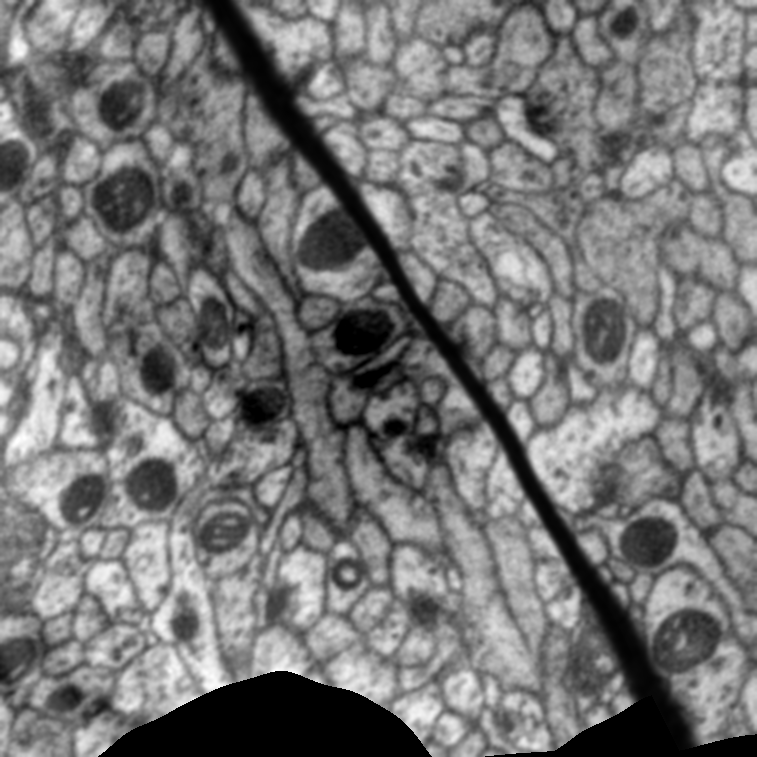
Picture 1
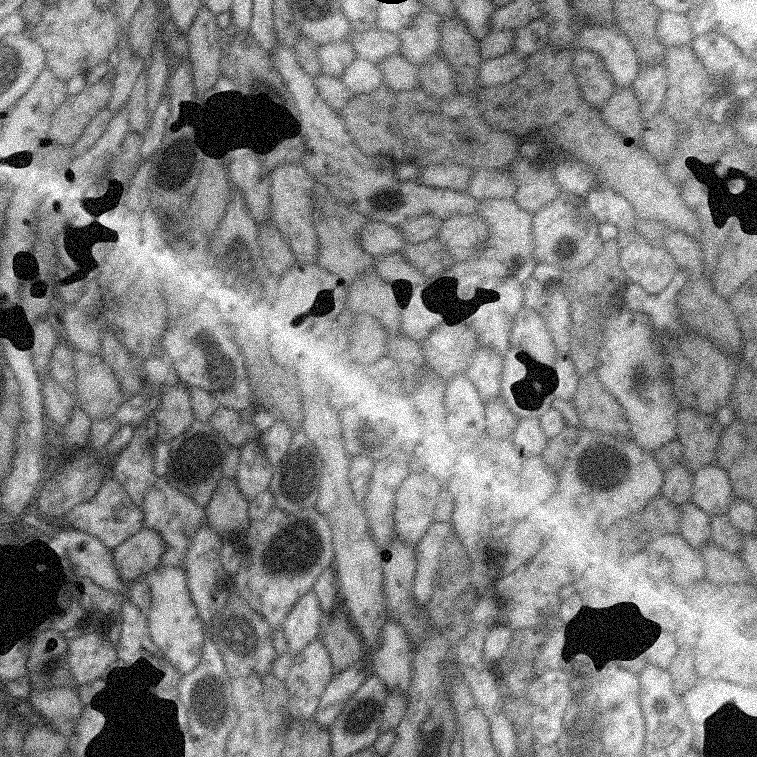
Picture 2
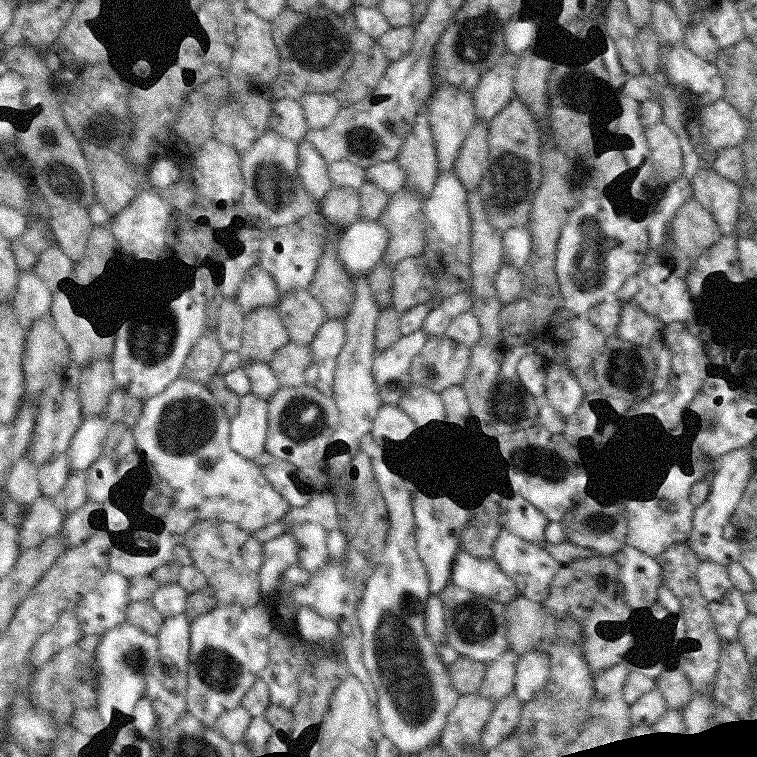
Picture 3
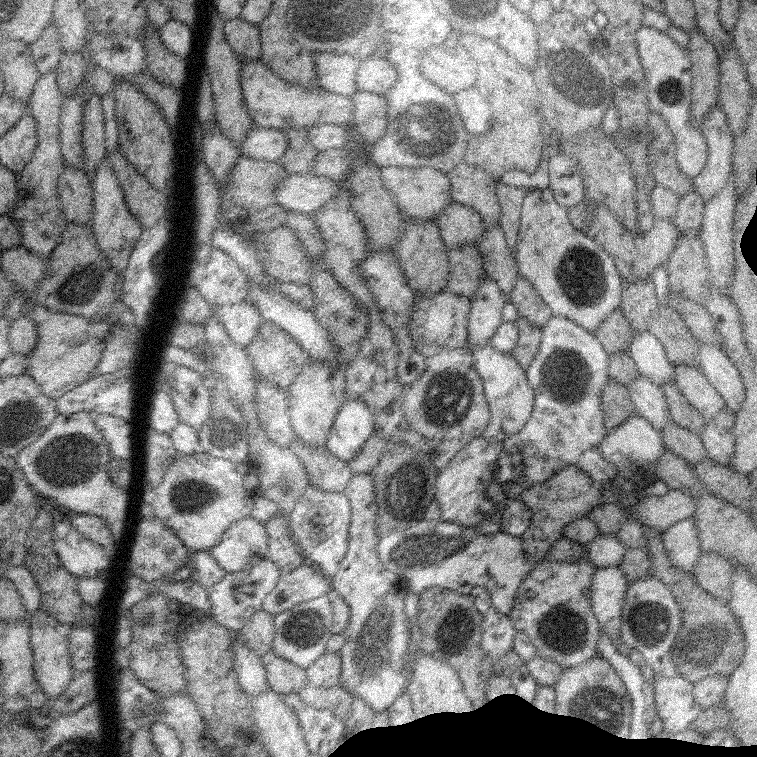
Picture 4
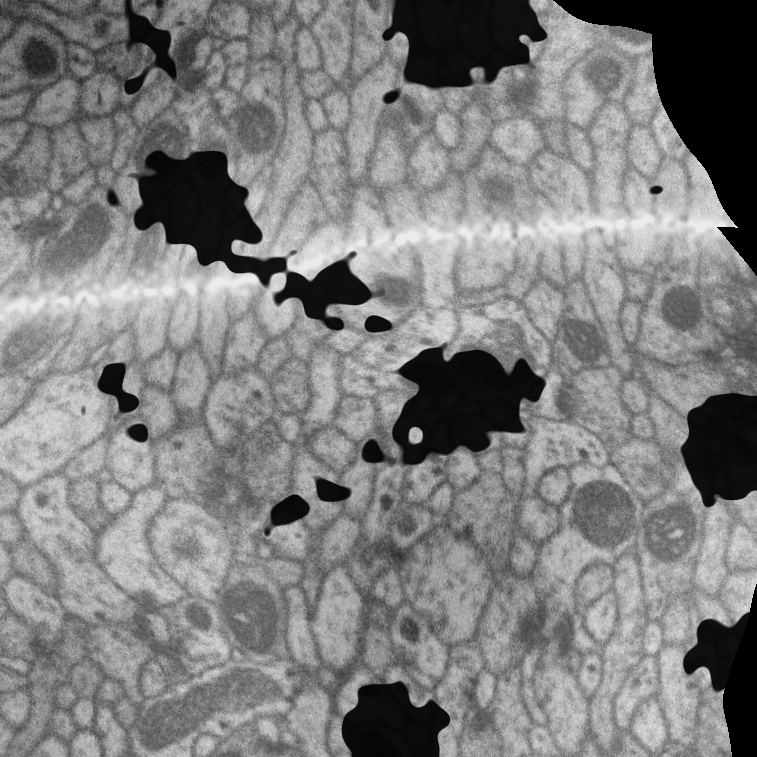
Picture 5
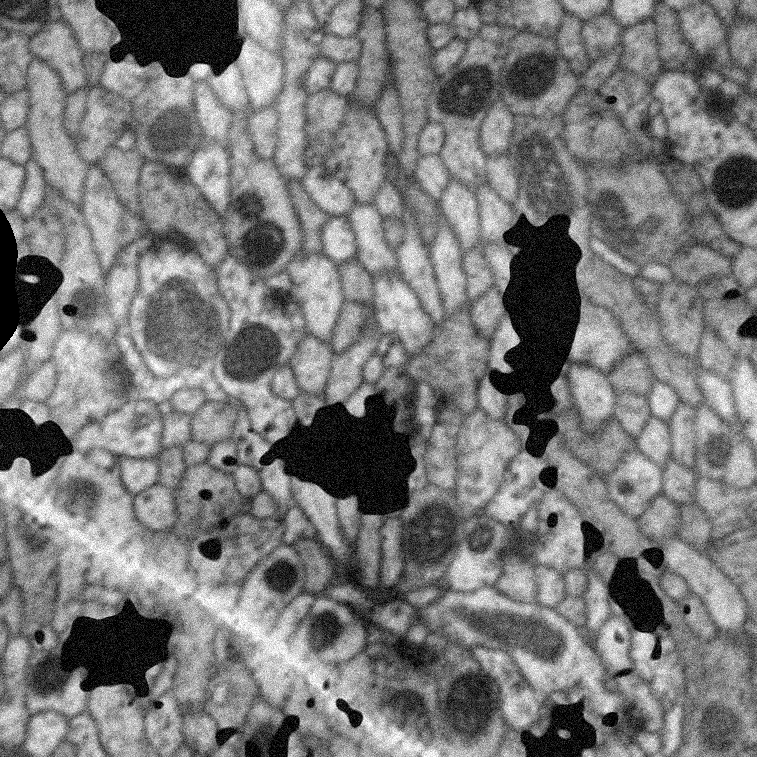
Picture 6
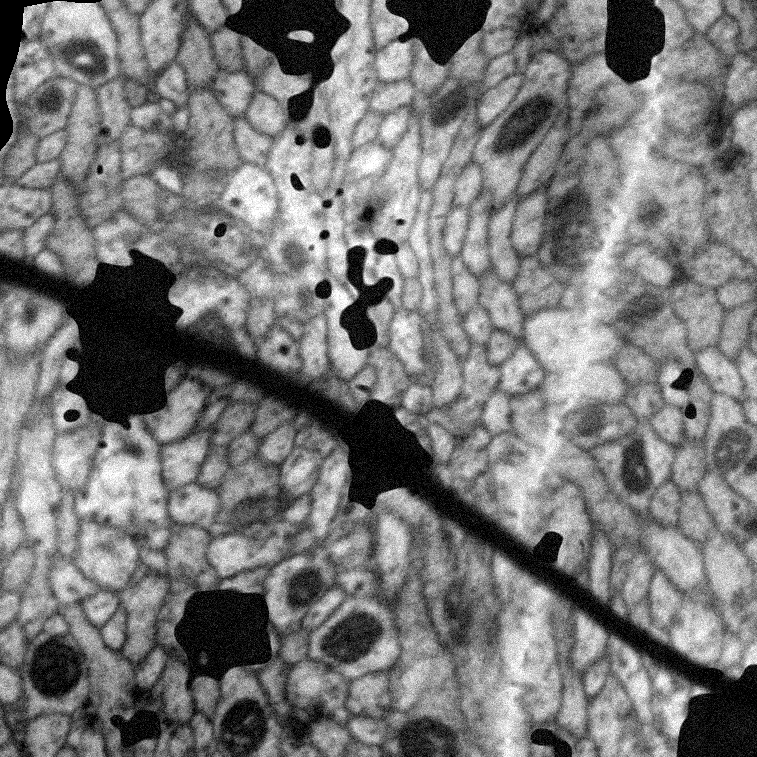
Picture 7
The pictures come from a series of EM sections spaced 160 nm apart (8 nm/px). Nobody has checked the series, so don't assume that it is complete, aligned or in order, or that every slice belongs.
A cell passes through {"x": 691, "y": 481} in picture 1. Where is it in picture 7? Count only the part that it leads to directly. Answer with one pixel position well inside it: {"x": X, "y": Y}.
{"x": 667, "y": 422}

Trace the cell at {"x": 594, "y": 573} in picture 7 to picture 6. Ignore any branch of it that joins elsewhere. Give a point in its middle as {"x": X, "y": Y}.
{"x": 597, "y": 597}

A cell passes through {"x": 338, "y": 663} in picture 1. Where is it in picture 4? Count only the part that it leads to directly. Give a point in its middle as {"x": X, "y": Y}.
{"x": 287, "y": 679}

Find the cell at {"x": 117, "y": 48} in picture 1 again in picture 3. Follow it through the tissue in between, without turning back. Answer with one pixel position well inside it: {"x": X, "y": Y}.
{"x": 638, "y": 0}

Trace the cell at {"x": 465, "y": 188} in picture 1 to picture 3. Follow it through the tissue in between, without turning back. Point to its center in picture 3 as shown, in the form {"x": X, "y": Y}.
{"x": 274, "y": 195}

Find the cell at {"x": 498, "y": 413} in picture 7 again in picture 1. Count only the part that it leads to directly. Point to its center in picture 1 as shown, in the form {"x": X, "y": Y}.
{"x": 518, "y": 423}

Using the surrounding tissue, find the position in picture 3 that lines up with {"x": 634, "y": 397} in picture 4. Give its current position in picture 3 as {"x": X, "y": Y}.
{"x": 128, "y": 452}

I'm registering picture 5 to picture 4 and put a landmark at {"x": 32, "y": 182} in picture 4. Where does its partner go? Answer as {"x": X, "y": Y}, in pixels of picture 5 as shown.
{"x": 596, "y": 251}

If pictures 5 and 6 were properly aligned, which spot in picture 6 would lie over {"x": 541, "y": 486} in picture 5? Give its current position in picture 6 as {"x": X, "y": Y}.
{"x": 145, "y": 481}

